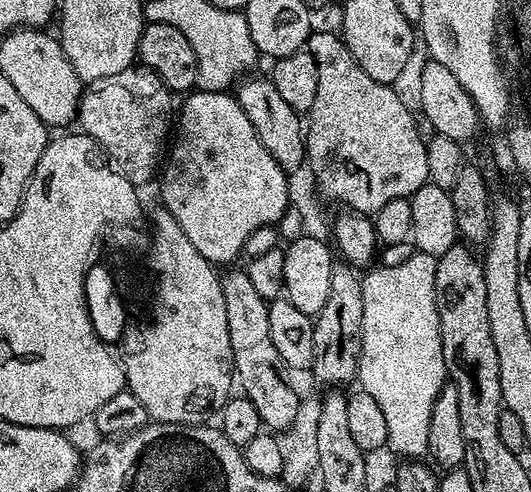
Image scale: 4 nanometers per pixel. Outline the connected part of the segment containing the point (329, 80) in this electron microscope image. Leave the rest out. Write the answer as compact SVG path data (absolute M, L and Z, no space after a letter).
M313 31L306 45L318 66L318 94L314 106L306 114L306 160L316 175L317 189L324 196L328 195L353 212L375 214L386 206L386 202L403 196L410 198L423 184L429 183L426 166L428 145L425 137L420 137L417 117L402 104L392 85L374 82L374 78L358 66L343 39L333 32Z

